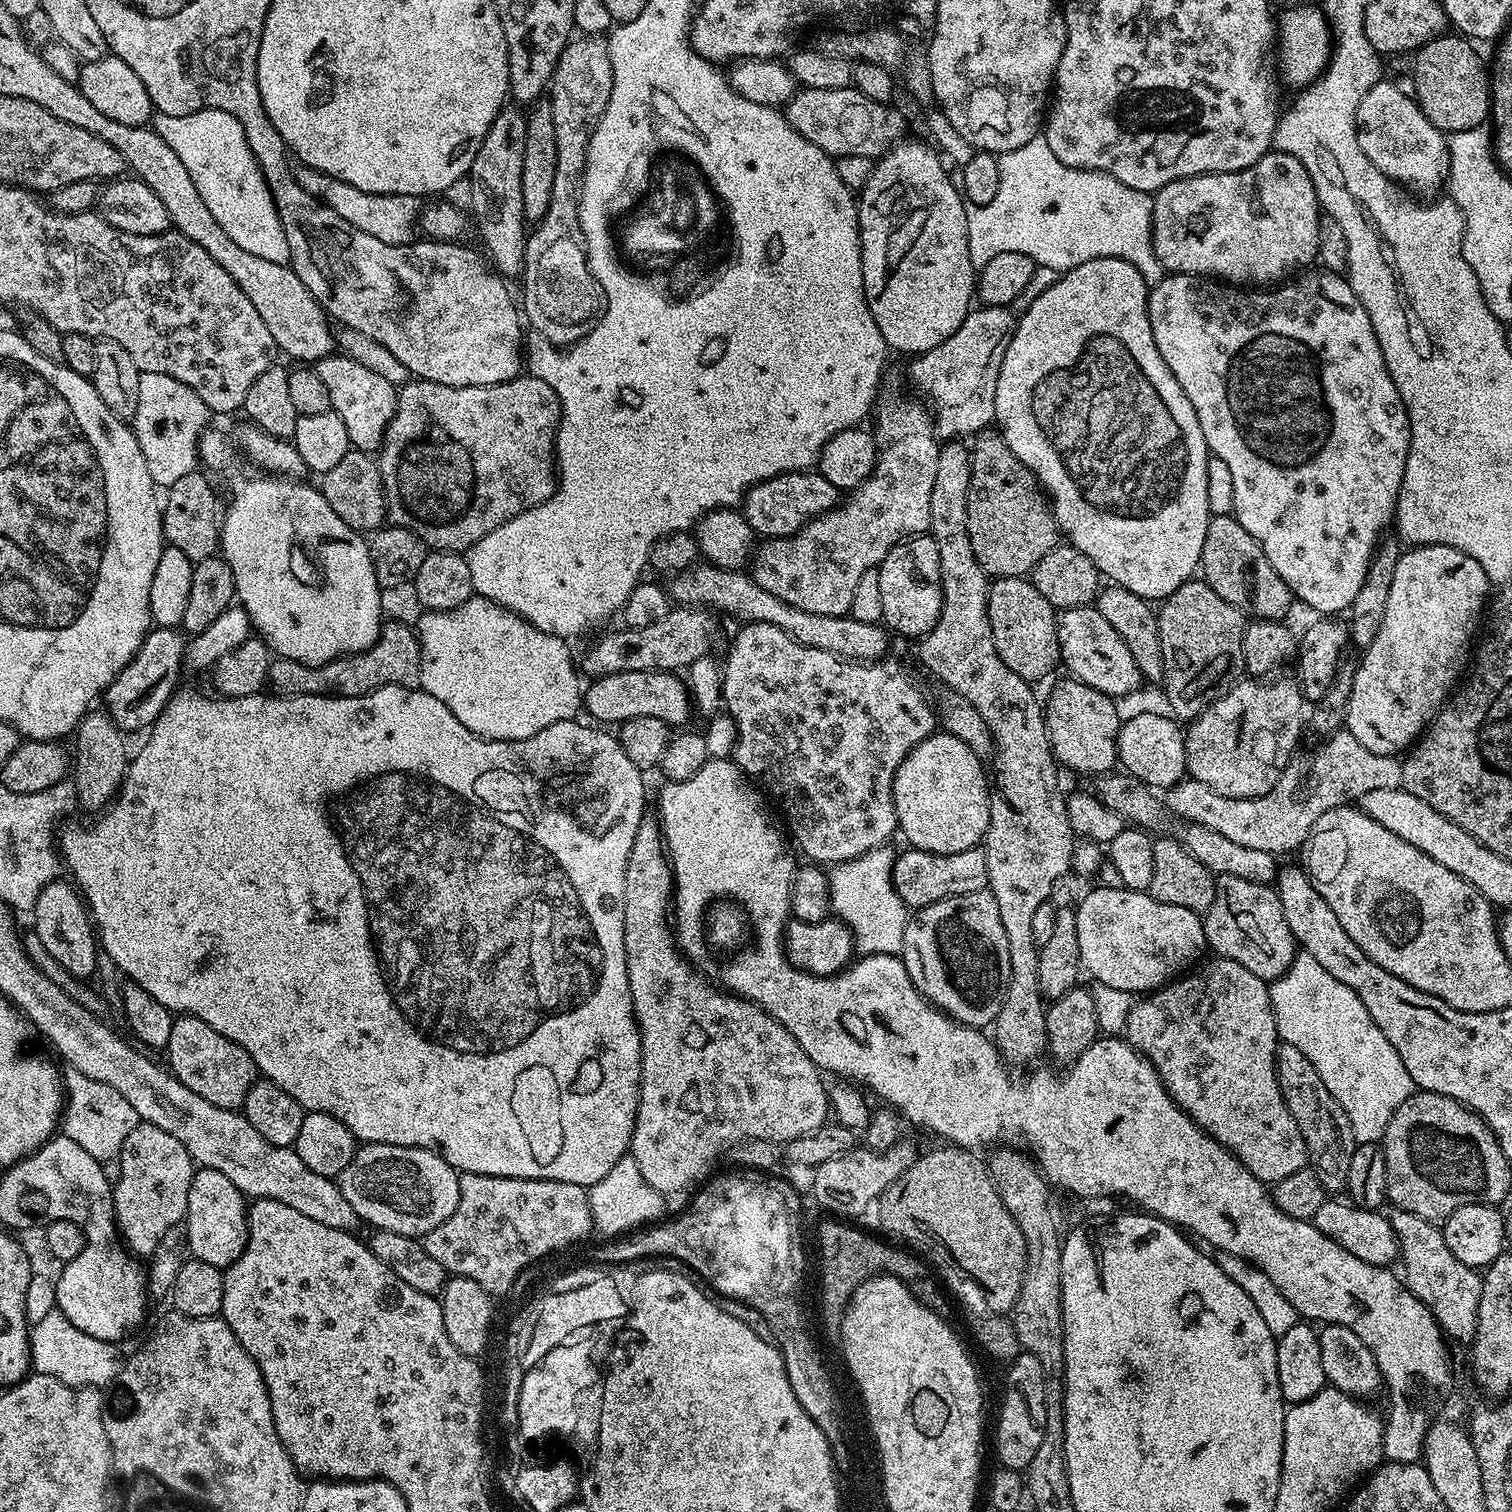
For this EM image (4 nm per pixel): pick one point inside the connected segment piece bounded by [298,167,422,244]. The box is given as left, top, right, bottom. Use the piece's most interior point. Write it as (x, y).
(392, 219)

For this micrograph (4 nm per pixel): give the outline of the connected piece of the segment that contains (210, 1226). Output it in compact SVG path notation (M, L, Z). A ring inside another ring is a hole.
M197 1167L192 1174L186 1214L182 1221L188 1227L188 1248L191 1259L210 1262L210 1266L227 1270L241 1254L248 1241L248 1204L243 1192L213 1168Z

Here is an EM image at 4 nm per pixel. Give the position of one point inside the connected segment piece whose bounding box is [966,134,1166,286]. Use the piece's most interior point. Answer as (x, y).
(1059, 216)

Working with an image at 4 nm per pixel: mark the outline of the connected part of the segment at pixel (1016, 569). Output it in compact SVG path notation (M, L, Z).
M981 430L975 433L970 440L970 451L972 473L966 506L966 526L970 530L970 546L974 546L974 558L978 558L978 566L982 566L982 570L989 577L1027 577L1058 544L1058 525L1052 505L1036 475L1026 466L1022 466L1018 458L1014 458L1014 450L1006 446L999 431Z

